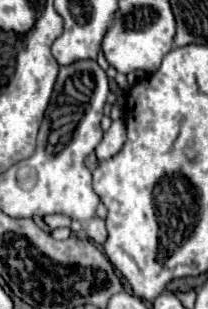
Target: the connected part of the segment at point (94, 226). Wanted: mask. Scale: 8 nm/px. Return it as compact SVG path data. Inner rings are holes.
M93 218L93 220L87 224L87 234L89 234L91 240L95 240L99 246L103 246L105 240L107 240L105 220L101 220L101 218Z

